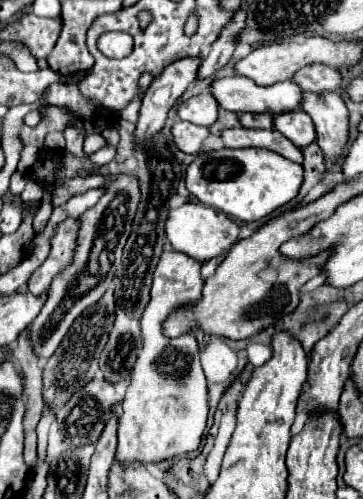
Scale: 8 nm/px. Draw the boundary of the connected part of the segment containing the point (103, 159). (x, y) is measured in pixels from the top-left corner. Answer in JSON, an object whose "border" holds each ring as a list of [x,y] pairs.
{"border":[[[104,147],[94,155],[90,155],[90,159],[96,159],[96,165],[106,165],[114,159],[114,155],[116,155],[116,147]]]}

